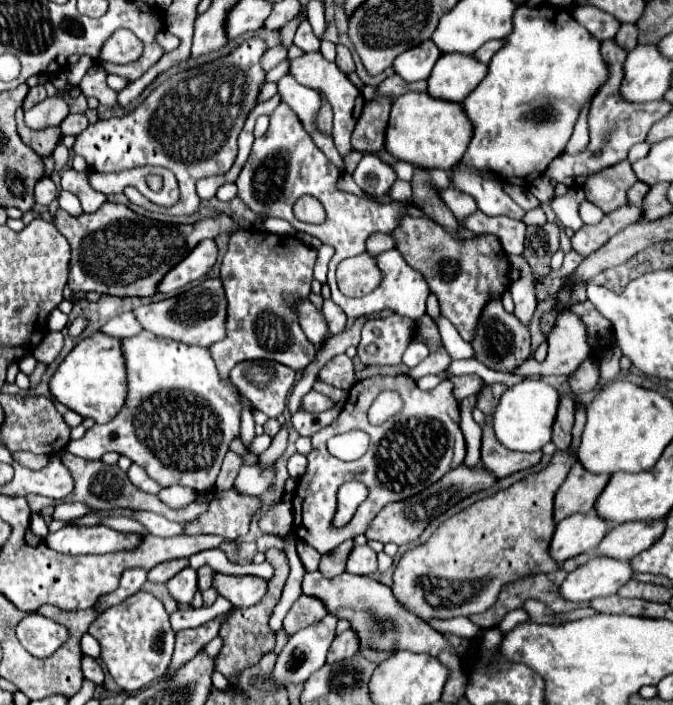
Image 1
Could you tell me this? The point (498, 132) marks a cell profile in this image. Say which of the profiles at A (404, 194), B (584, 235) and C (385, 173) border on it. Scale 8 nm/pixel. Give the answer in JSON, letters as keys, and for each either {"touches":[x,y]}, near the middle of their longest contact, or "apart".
{"A":"apart","B":"apart","C":"apart"}

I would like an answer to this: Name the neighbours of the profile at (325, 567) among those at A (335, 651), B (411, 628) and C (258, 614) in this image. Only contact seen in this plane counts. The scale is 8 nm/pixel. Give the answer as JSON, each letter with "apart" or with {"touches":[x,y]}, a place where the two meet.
{"A":"apart","B":{"touches":[330,577]},"C":"apart"}

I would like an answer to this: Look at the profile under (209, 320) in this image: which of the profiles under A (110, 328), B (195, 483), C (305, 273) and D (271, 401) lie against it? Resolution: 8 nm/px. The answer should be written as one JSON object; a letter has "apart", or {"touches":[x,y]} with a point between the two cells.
{"A":{"touches":[137,320]},"B":{"touches":[174,340]},"C":{"touches":[225,313]},"D":"apart"}

